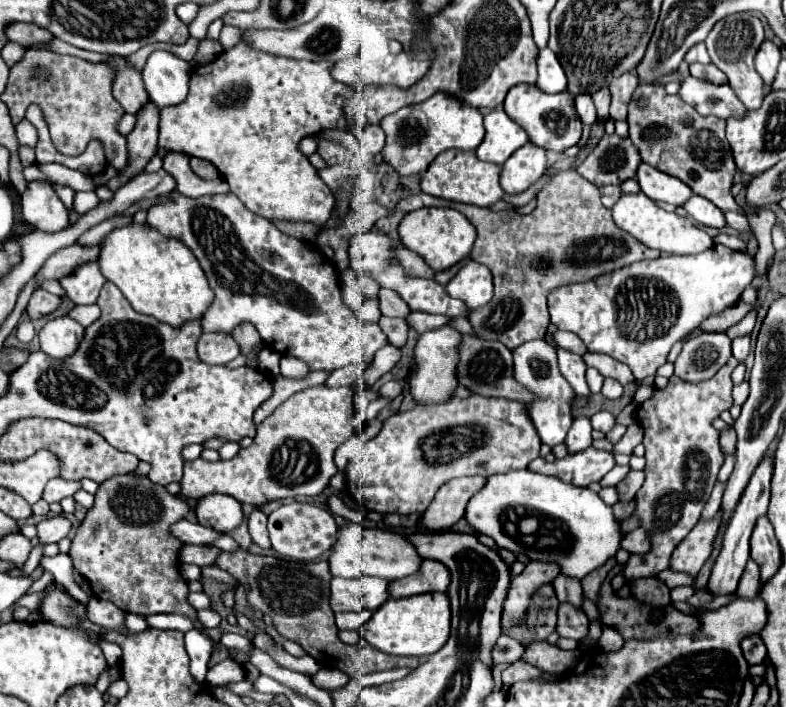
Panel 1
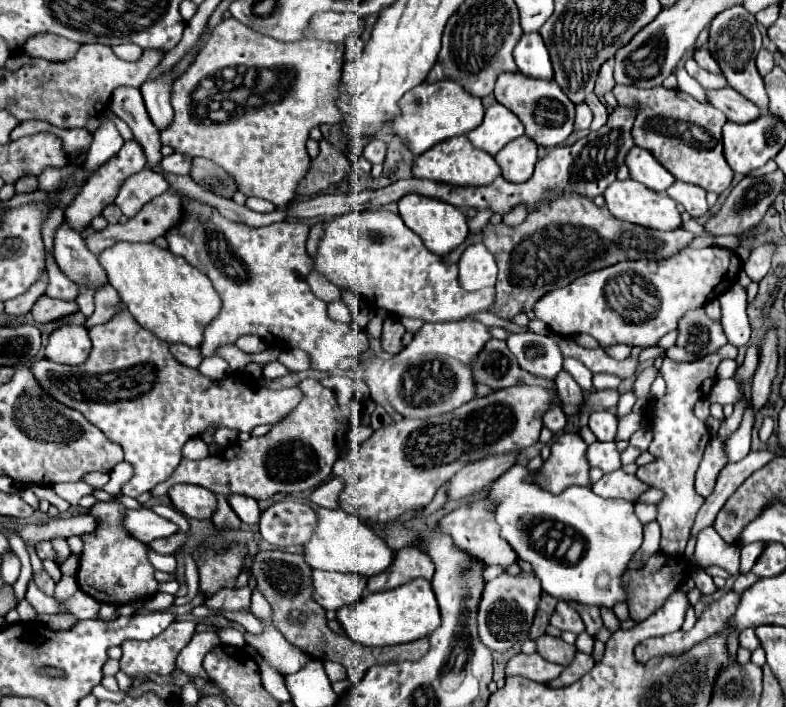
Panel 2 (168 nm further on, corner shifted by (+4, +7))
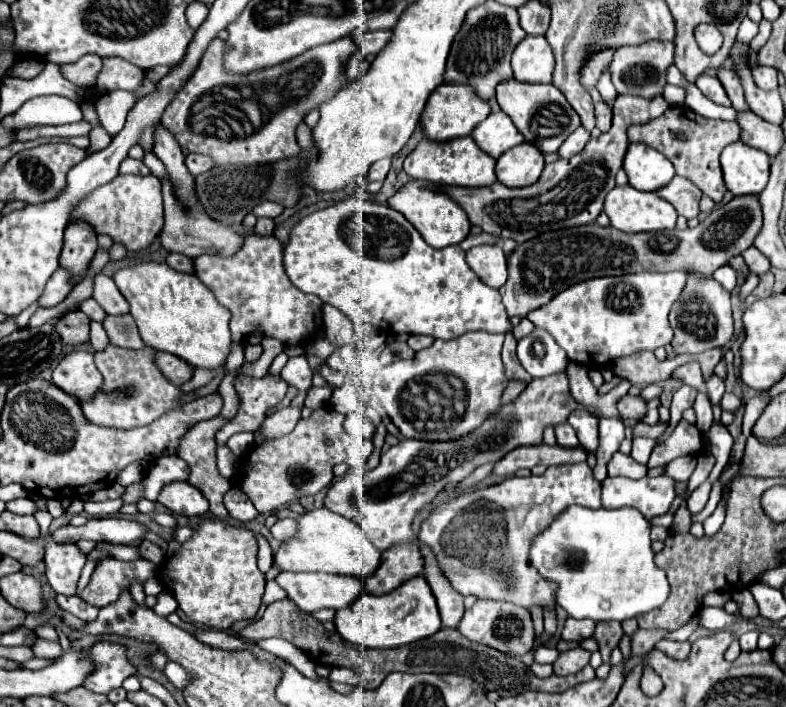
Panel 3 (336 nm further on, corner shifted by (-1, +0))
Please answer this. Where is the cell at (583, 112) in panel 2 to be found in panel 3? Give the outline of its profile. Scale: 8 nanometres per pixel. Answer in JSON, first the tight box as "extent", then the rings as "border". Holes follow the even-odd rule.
{"extent":[558,127,590,159],"border":[[[578,127],[578,129],[576,129],[572,135],[568,135],[568,139],[562,143],[562,147],[558,149],[558,157],[570,159],[570,157],[578,155],[578,153],[584,149],[584,145],[588,143],[588,139],[590,139],[590,133],[588,133],[586,129]]]}

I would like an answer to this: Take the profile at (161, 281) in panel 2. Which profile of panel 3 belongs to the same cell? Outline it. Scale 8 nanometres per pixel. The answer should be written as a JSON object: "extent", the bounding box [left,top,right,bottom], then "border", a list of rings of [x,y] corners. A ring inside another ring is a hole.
{"extent":[114,263,232,369],"border":[[[140,263],[118,269],[114,283],[130,303],[130,315],[148,347],[172,353],[196,369],[218,369],[226,363],[232,341],[228,327],[232,315],[196,275],[178,273],[166,263]]]}

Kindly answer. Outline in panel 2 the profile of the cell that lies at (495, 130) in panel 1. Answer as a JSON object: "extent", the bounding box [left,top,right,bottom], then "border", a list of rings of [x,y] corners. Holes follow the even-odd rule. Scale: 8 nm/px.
{"extent":[467,102,523,154],"border":[[[495,102],[485,110],[485,118],[481,126],[471,130],[467,138],[471,144],[479,150],[485,150],[489,154],[497,154],[507,142],[523,136],[523,124],[521,120],[509,112],[503,104]]]}

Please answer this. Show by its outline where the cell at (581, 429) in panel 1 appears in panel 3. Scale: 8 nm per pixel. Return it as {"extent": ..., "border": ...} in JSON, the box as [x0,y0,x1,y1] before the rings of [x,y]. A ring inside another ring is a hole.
{"extent":[418,463,600,611],"border":[[[576,463],[576,465],[556,465],[548,467],[544,475],[536,477],[508,477],[500,483],[462,491],[456,497],[444,501],[438,505],[420,525],[418,541],[428,543],[428,547],[434,551],[436,563],[446,575],[448,583],[460,593],[460,595],[474,595],[478,599],[494,599],[494,601],[510,601],[514,605],[526,607],[528,611],[532,607],[540,607],[542,611],[552,609],[556,611],[558,603],[554,599],[556,583],[550,583],[538,575],[538,571],[530,565],[530,543],[532,539],[546,529],[562,511],[566,511],[570,505],[582,505],[588,509],[600,509],[600,483],[594,479],[592,469],[588,463]]]}

